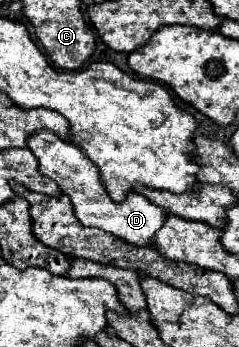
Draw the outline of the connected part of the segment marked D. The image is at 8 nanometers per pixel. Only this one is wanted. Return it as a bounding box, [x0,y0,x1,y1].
[28,130,168,246]

